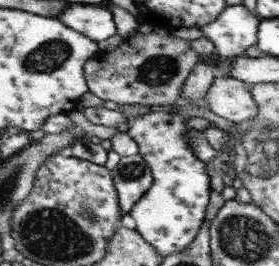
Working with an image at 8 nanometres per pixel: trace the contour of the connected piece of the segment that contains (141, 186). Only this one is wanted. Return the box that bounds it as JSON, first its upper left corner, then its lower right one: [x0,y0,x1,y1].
[110,153,152,218]

